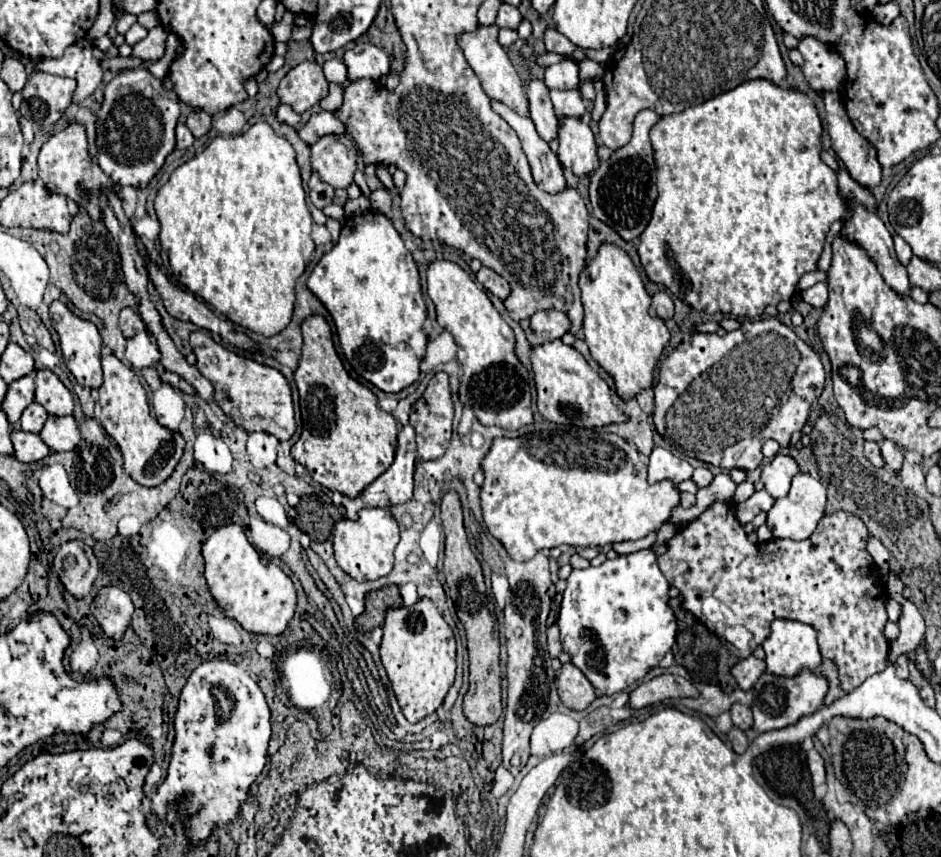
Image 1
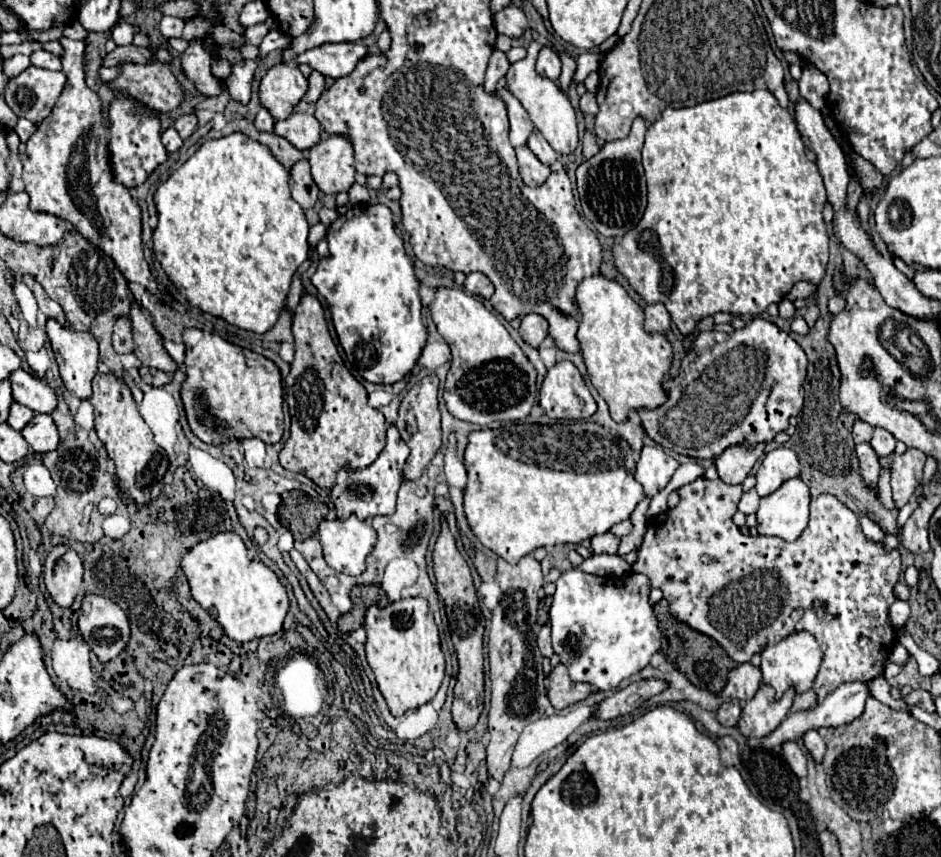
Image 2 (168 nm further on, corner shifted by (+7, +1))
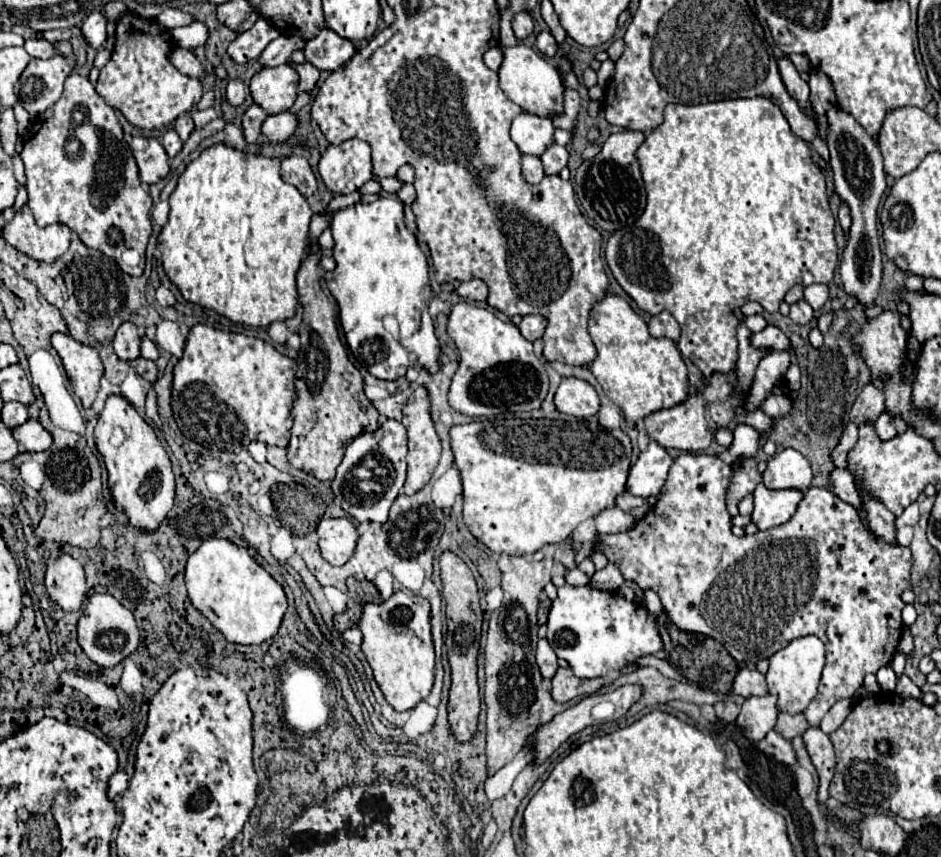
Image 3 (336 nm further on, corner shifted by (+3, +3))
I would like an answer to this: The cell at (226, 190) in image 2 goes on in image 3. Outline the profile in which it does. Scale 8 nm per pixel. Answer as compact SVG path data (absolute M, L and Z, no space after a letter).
M225 144L211 146L179 176L169 204L169 222L157 238L157 248L161 250L167 278L179 288L185 300L247 326L265 328L275 320L295 316L295 272L305 254L313 212L299 190L281 180L279 164L273 158L245 154Z

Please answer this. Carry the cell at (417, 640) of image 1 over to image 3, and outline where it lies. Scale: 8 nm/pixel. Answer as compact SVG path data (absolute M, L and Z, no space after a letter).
M395 592L381 604L365 604L357 624L363 632L361 650L373 670L385 700L397 710L405 712L425 700L433 688L435 652L431 642L429 604L421 596Z

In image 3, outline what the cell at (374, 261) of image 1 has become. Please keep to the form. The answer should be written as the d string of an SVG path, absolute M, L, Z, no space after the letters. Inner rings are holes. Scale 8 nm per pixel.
M381 196L375 202L339 210L333 216L331 232L337 268L325 274L327 288L339 304L341 328L357 362L381 380L397 380L405 376L409 366L417 364L427 372L437 372L441 348L427 312L431 298L429 264L417 238L403 222L401 200ZM385 316L397 318L397 334L385 330Z

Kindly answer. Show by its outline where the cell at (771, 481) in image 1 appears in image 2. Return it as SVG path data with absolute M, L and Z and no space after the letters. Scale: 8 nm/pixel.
M779 446L773 452L769 452L761 466L757 468L757 486L755 490L759 492L759 496L769 496L771 492L775 492L785 480L799 476L799 460L797 454L791 448Z

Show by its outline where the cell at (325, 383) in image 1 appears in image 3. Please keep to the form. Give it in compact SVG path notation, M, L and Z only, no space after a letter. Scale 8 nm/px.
M315 242L307 252L301 268L297 272L297 292L303 306L303 322L299 328L301 354L299 368L295 374L297 398L293 402L293 428L289 440L289 464L305 470L317 480L333 480L335 468L339 466L347 444L363 432L373 432L379 428L379 412L363 394L363 376L347 358L347 352L339 340L335 310L321 290L319 280L319 260L321 246Z

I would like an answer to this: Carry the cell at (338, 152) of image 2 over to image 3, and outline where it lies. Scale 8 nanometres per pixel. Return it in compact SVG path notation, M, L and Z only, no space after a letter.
M363 140L329 146L319 160L319 174L335 194L351 194L373 178L371 148Z

